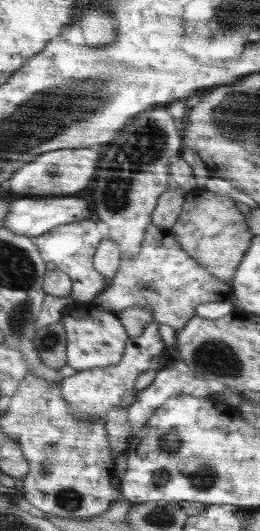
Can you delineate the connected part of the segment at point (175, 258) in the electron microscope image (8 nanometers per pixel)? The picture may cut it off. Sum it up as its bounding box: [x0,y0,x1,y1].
[91,223,232,330]

